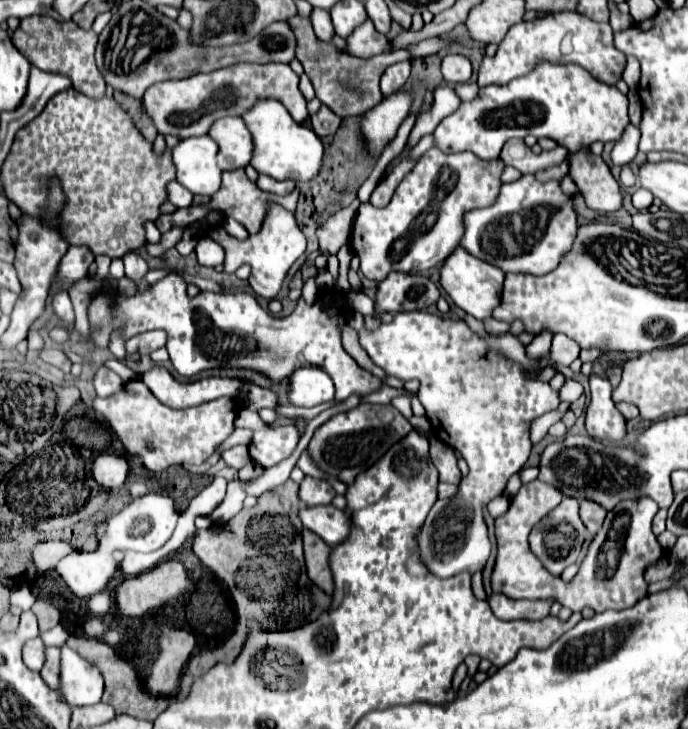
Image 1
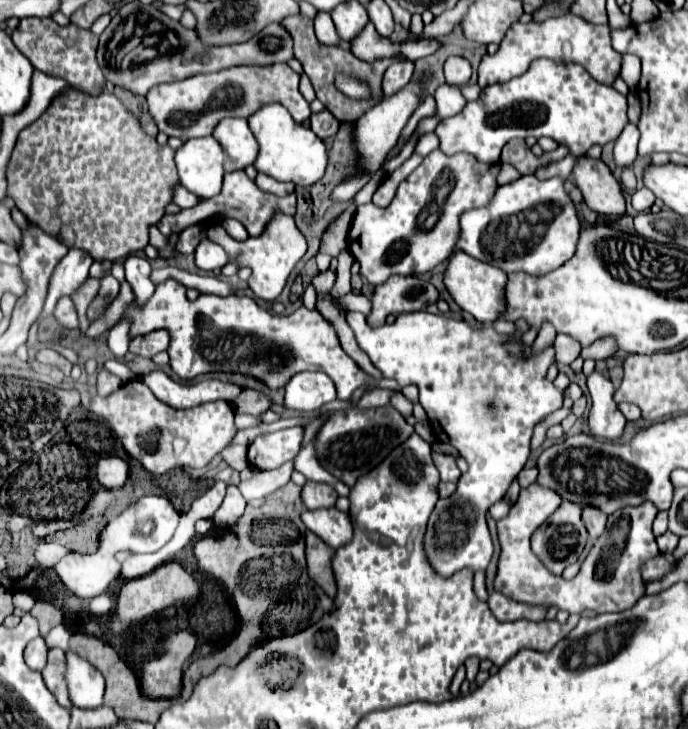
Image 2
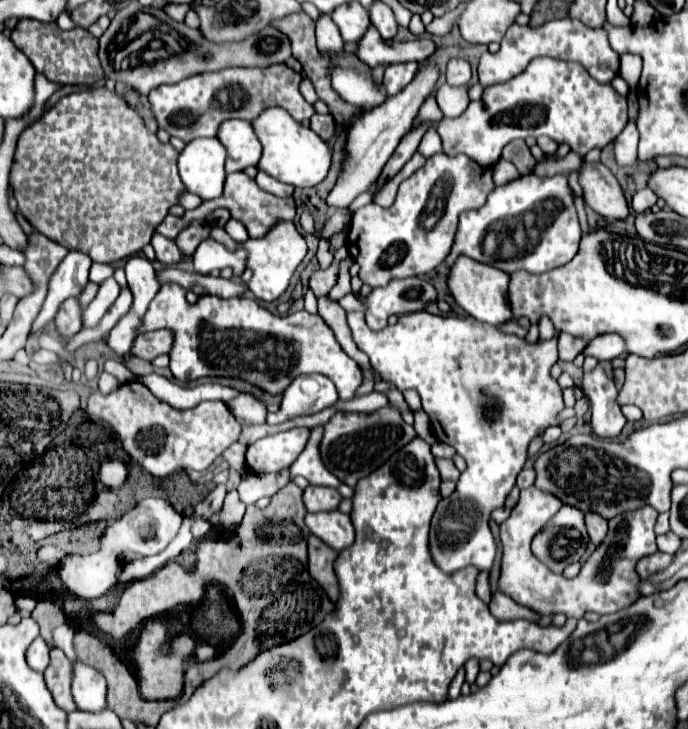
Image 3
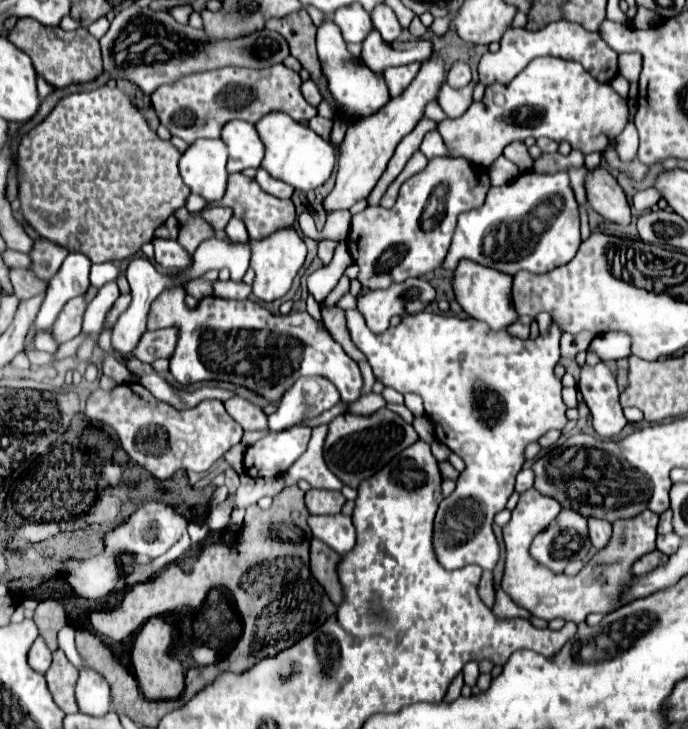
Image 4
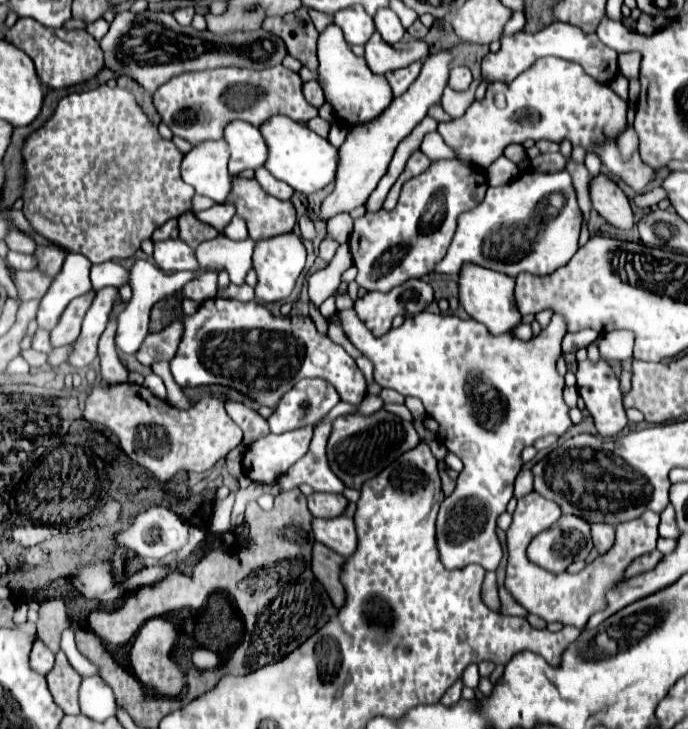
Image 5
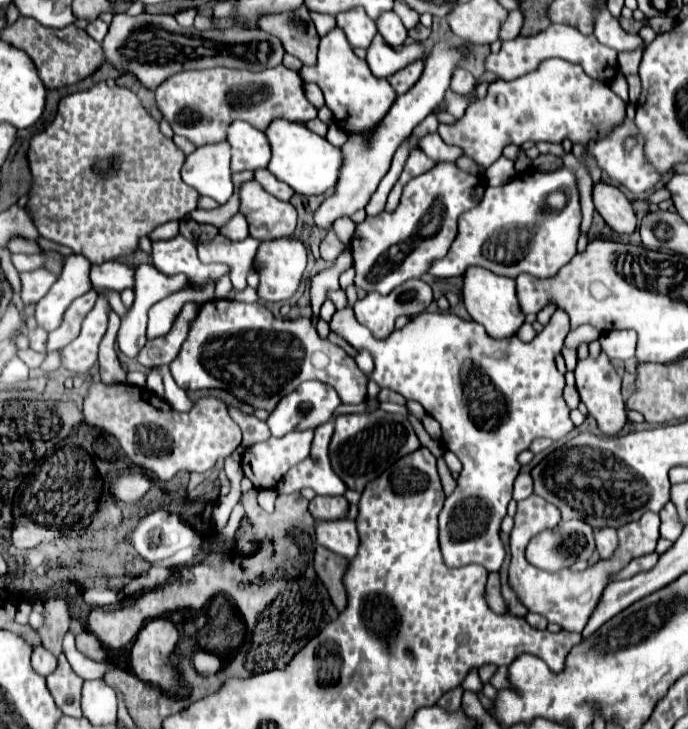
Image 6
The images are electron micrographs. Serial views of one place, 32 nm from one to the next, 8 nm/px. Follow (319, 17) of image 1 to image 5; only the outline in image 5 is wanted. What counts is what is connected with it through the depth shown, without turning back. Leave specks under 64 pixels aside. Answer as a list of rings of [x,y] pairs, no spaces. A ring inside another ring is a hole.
[[[330,24],[330,28],[324,28],[324,32],[320,32],[318,60],[320,60],[318,72],[312,74],[308,68],[302,68],[300,78],[304,82],[316,80],[322,86],[328,104],[334,108],[334,114],[344,124],[354,126],[354,124],[368,122],[368,120],[380,116],[380,112],[384,112],[384,108],[392,102],[394,96],[392,96],[392,90],[390,90],[386,78],[372,74],[372,70],[366,66],[366,62],[352,54],[350,46],[346,44],[346,40],[342,36],[342,30],[336,24]]]

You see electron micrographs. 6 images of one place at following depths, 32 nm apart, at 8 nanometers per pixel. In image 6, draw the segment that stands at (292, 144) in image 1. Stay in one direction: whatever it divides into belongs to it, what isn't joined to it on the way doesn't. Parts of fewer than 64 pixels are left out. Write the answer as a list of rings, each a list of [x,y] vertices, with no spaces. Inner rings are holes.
[[[284,118],[272,120],[264,130],[268,144],[272,148],[272,156],[268,162],[268,170],[288,186],[292,186],[298,194],[324,194],[332,190],[338,182],[338,172],[342,166],[342,152],[340,148],[332,146],[326,138],[314,134],[304,124],[290,122]]]

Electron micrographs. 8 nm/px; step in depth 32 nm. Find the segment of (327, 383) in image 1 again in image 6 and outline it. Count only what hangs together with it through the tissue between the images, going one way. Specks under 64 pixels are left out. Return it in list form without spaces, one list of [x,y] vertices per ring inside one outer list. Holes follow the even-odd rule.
[[[306,380],[294,392],[284,396],[268,418],[272,436],[284,436],[292,430],[316,428],[330,420],[340,404],[336,390],[318,380]]]

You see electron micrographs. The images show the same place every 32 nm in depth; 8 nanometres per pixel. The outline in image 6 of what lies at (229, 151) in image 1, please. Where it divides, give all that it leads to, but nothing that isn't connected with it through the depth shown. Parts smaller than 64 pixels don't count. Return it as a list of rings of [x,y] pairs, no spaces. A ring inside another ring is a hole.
[[[232,122],[228,126],[226,142],[232,148],[232,172],[242,170],[258,170],[266,168],[270,160],[270,146],[264,132],[256,130],[248,122]]]

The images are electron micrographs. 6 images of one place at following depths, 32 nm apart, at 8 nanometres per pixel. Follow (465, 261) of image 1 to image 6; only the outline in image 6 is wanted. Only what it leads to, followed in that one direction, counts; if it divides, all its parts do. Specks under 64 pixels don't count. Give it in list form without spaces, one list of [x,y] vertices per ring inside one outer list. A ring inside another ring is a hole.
[[[468,268],[468,272],[462,276],[462,300],[472,320],[480,322],[494,338],[514,336],[524,324],[524,314],[516,298],[516,284],[508,276],[488,272],[486,268]]]

